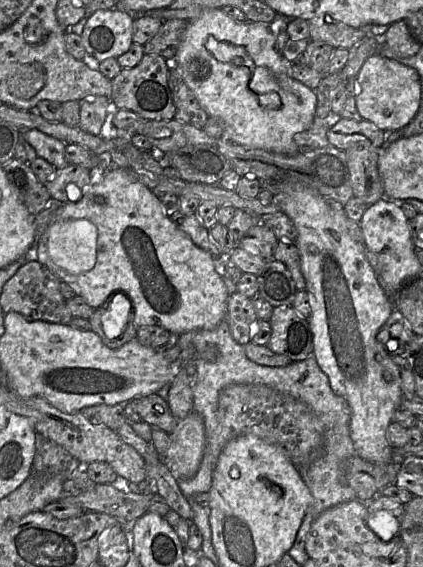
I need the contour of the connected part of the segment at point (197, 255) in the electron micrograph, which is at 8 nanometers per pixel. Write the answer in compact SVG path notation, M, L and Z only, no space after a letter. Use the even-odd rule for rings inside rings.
M118 168L110 170L97 186L86 185L82 192L83 196L78 202L69 201L53 212L53 218L48 228L36 240L37 260L61 281L67 282L77 296L81 296L89 306L96 310L108 306L109 299L114 295L125 294L131 302L132 319L137 328L156 325L177 334L191 330L211 330L226 318L229 294L221 277L218 260L207 251L196 246L190 237L178 228L175 221L165 213L163 206L150 189L135 179L128 170ZM97 197L103 197L103 204L97 202Z

